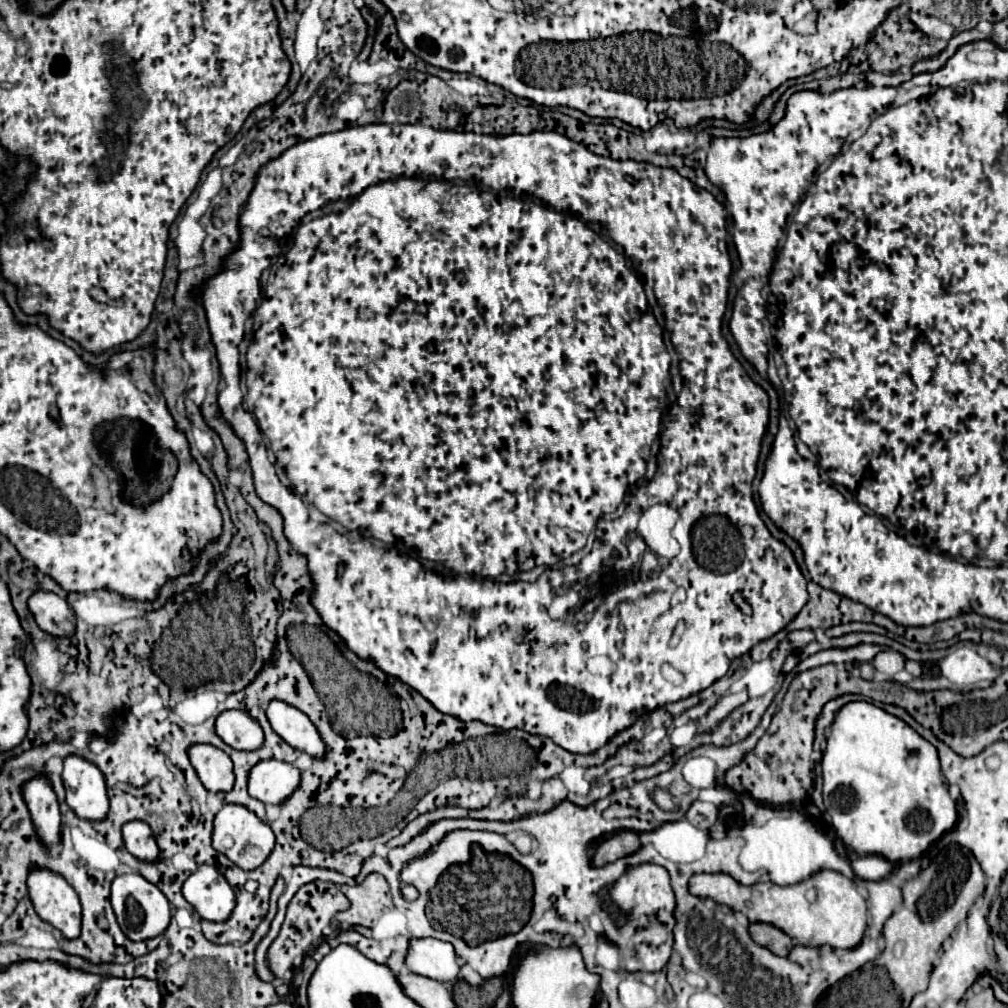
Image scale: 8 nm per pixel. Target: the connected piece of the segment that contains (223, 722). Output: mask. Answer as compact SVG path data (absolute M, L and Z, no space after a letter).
M226 710L216 720L216 734L236 750L258 750L262 746L262 728L258 720L250 718L250 714L242 710Z

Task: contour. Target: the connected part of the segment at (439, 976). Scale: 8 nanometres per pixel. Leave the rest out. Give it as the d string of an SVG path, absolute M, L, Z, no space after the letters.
M420 938L412 940L406 956L406 966L420 976L438 980L438 982L454 982L458 978L460 966L456 964L458 956L450 942L442 942L436 938Z

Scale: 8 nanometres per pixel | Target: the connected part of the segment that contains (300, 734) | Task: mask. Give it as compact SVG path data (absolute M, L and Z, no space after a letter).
M274 700L270 702L266 716L274 728L274 732L286 740L292 748L302 750L314 758L324 758L326 756L326 744L322 742L318 728L312 724L312 720L300 712L298 708Z

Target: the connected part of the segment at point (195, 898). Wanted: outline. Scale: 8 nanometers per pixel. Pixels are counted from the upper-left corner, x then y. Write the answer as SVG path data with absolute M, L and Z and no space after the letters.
M198 866L182 886L184 898L202 920L224 922L230 918L236 898L222 874L214 866Z

